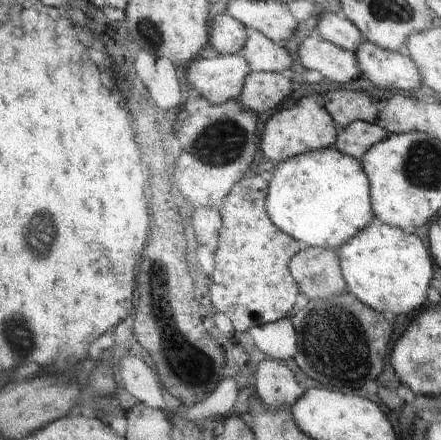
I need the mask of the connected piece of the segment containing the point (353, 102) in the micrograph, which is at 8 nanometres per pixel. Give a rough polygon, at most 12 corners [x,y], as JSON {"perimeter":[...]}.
{"perimeter":[[364,91],[327,92],[326,110],[341,129],[378,119],[375,101]]}

